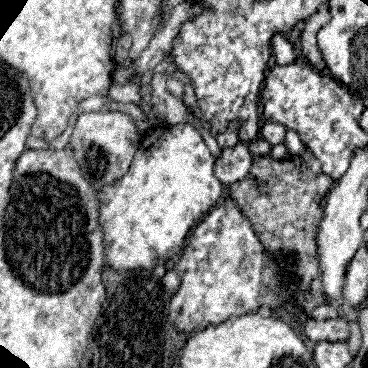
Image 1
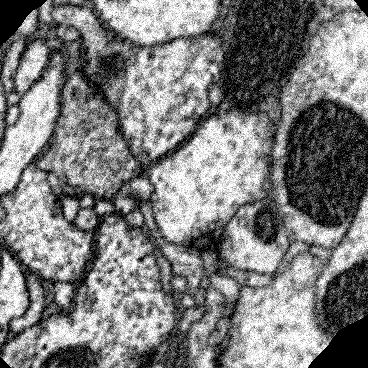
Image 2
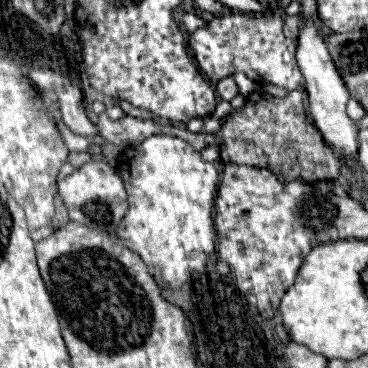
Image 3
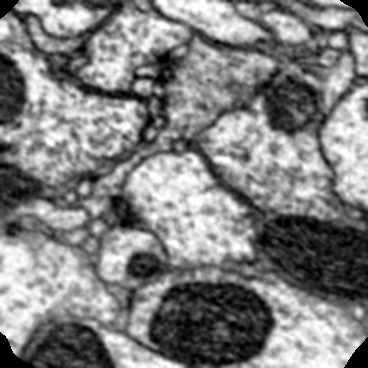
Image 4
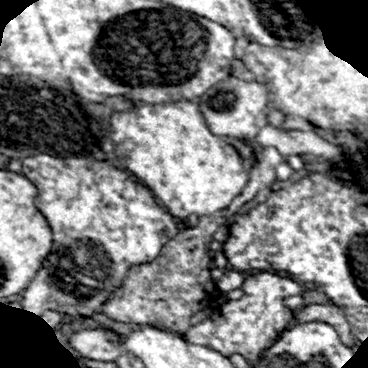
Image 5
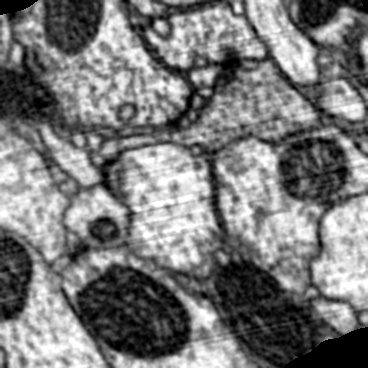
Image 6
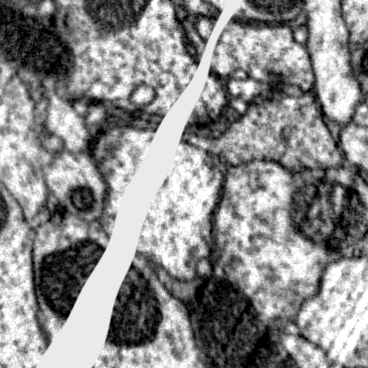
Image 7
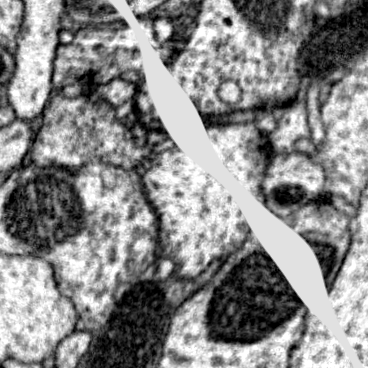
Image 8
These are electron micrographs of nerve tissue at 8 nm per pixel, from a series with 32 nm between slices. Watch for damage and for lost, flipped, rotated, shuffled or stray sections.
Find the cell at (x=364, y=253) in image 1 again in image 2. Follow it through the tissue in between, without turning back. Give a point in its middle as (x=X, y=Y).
(x=31, y=66)

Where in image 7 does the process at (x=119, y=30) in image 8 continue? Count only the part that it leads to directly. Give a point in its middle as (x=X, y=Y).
(x=260, y=49)

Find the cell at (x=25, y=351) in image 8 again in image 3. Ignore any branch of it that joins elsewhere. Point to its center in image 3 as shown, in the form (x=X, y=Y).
(x=350, y=297)

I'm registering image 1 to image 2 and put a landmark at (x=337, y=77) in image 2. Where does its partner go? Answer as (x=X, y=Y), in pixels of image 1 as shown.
(x=52, y=317)

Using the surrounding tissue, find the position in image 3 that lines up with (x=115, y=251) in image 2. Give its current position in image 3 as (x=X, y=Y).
(x=184, y=88)

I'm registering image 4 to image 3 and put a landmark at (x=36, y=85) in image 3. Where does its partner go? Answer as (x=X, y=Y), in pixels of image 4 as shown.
(x=11, y=225)

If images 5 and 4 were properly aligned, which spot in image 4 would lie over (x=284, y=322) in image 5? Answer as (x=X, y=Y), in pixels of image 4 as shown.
(x=92, y=40)

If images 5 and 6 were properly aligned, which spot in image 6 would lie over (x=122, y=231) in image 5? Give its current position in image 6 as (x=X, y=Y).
(x=261, y=180)

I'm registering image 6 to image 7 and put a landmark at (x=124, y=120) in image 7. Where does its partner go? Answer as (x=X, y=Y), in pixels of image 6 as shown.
(x=120, y=141)

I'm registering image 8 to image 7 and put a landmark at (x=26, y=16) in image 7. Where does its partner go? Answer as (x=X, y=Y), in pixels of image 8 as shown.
(x=337, y=17)

